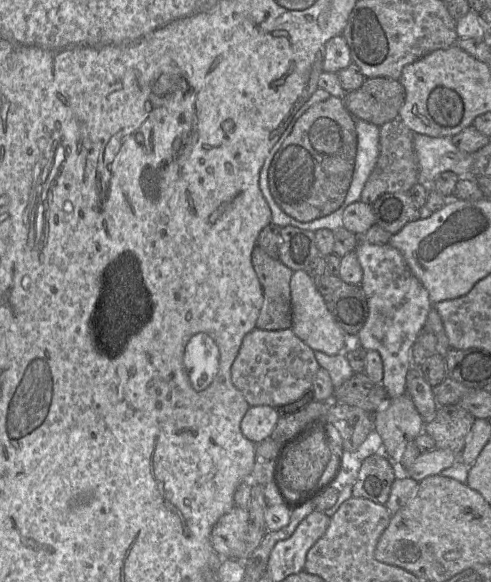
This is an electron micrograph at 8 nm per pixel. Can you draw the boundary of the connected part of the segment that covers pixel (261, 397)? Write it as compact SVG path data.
M255 328L248 333L231 366L231 380L250 407L280 409L306 395L320 369L314 351L292 329L269 331Z

